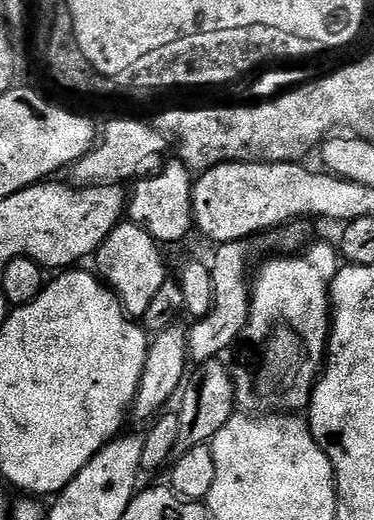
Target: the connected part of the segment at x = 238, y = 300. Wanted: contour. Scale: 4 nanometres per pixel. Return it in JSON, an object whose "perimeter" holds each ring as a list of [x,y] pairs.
{"perimeter":[[[292,222],[260,235],[254,243],[246,240],[234,240],[228,244],[220,244],[214,249],[215,257],[209,260],[213,290],[213,309],[206,317],[196,319],[190,325],[187,334],[187,354],[192,361],[214,361],[216,358],[219,358],[219,355],[234,340],[236,343],[242,337],[247,325],[247,315],[251,309],[251,284],[249,283],[249,272],[247,276],[247,267],[250,266],[251,259],[255,256],[255,248],[259,252],[271,252],[267,254],[275,254],[280,250],[287,254],[298,253],[309,240],[305,225],[306,223],[303,222]]]}

